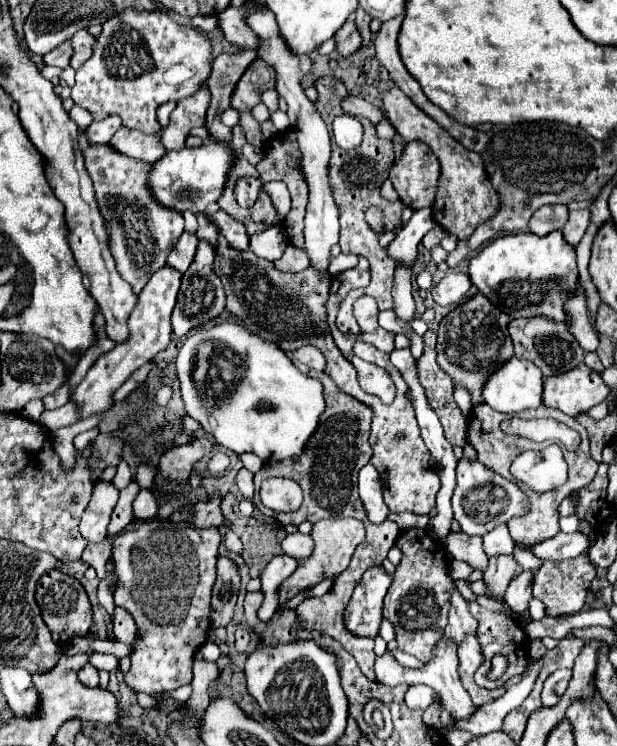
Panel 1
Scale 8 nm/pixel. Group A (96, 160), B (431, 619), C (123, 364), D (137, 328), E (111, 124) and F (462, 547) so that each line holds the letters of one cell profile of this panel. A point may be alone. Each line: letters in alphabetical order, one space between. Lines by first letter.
A
B
C D
E
F

